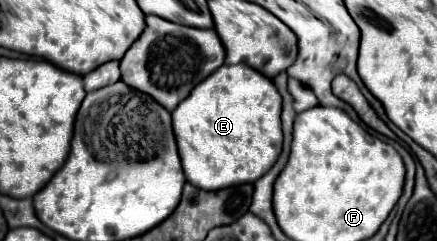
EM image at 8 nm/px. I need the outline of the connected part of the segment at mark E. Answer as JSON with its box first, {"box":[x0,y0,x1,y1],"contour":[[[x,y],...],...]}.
{"box":[172,63,282,191],"contour":[[[244,63],[216,69],[172,111],[186,181],[204,191],[220,191],[260,179],[282,151],[280,111],[282,97],[260,71]]]}

